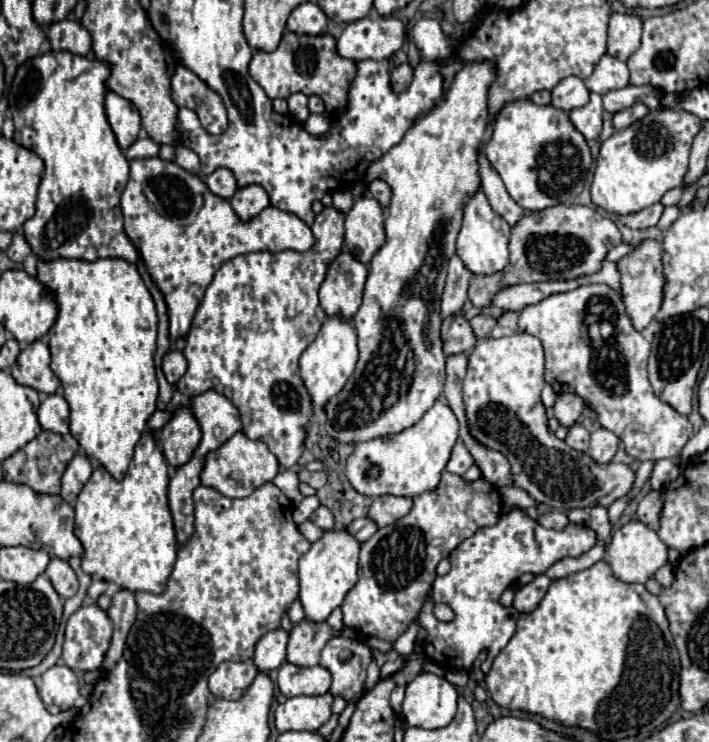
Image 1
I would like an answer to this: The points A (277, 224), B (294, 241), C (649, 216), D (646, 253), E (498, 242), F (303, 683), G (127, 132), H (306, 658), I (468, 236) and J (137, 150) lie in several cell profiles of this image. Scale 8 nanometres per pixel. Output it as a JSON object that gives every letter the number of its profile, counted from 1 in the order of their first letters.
{"A":1,"B":1,"C":2,"D":3,"E":4,"F":5,"G":6,"H":7,"I":4,"J":8}

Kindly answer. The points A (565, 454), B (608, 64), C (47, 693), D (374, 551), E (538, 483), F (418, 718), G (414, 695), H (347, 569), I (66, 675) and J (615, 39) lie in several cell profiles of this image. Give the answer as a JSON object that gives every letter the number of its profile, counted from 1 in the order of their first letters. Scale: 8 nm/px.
{"A":1,"B":2,"C":3,"D":4,"E":1,"F":5,"G":5,"H":6,"I":3,"J":7}

